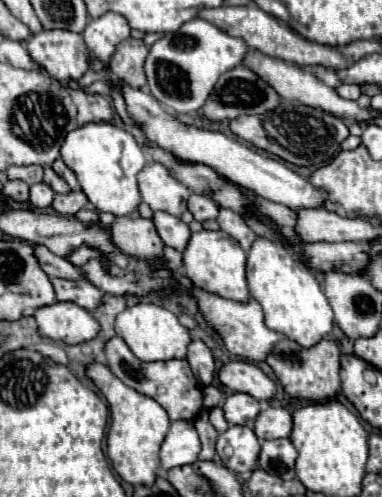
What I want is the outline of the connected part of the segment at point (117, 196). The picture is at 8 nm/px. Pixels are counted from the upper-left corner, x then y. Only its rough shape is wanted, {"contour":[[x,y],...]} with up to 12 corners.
{"contour":[[123,127],[69,131],[61,159],[99,211],[141,201],[147,159]]}

